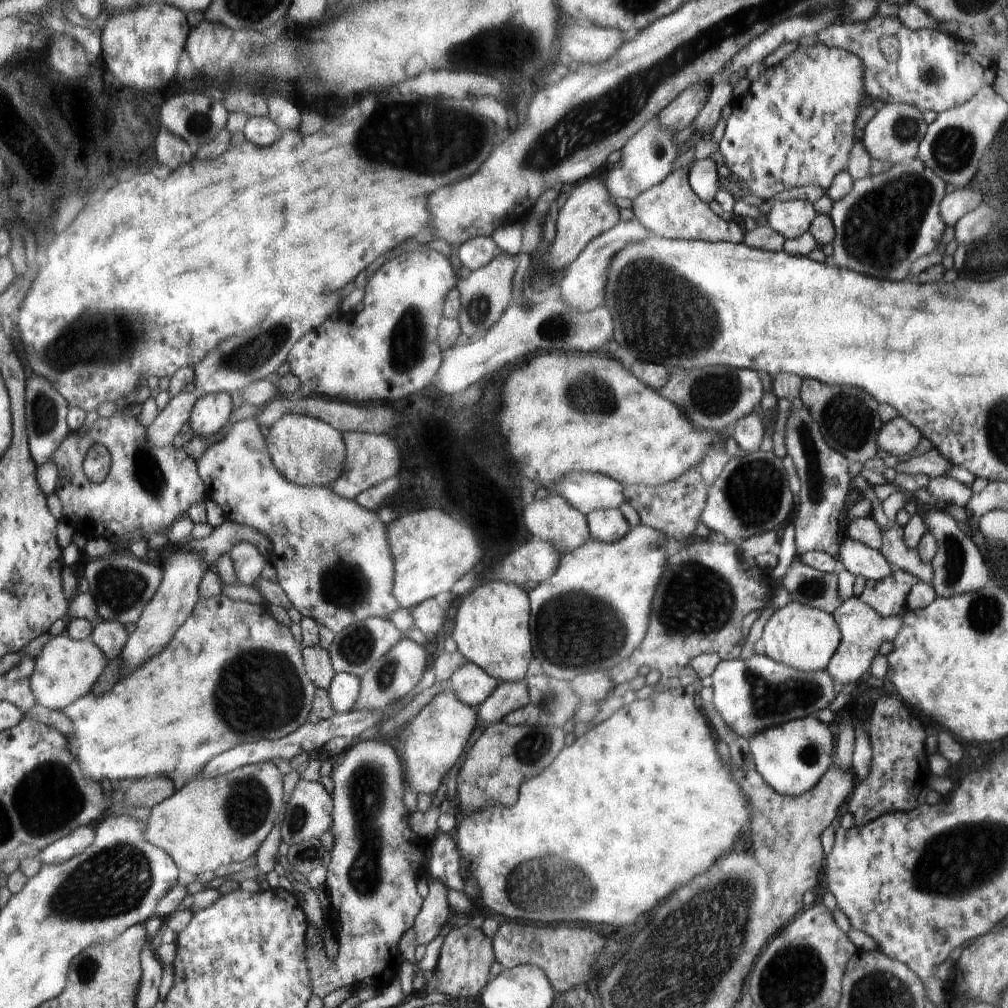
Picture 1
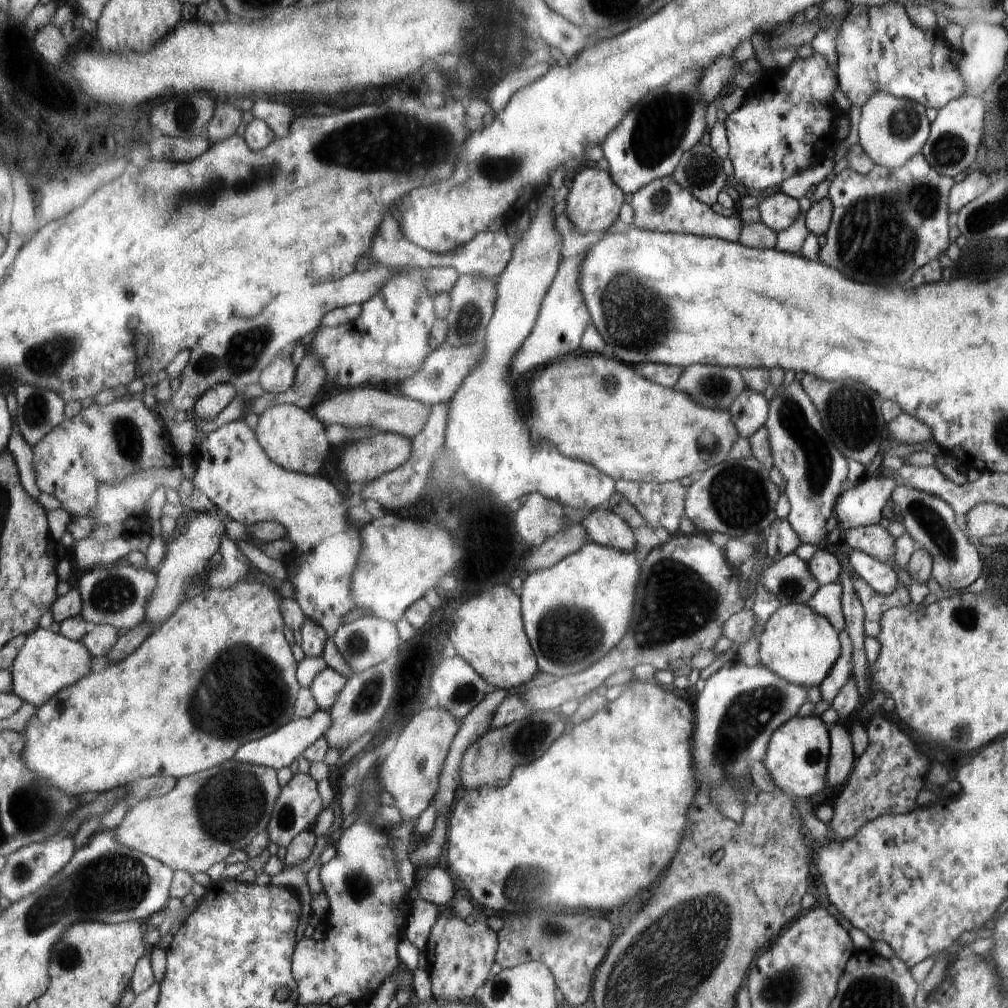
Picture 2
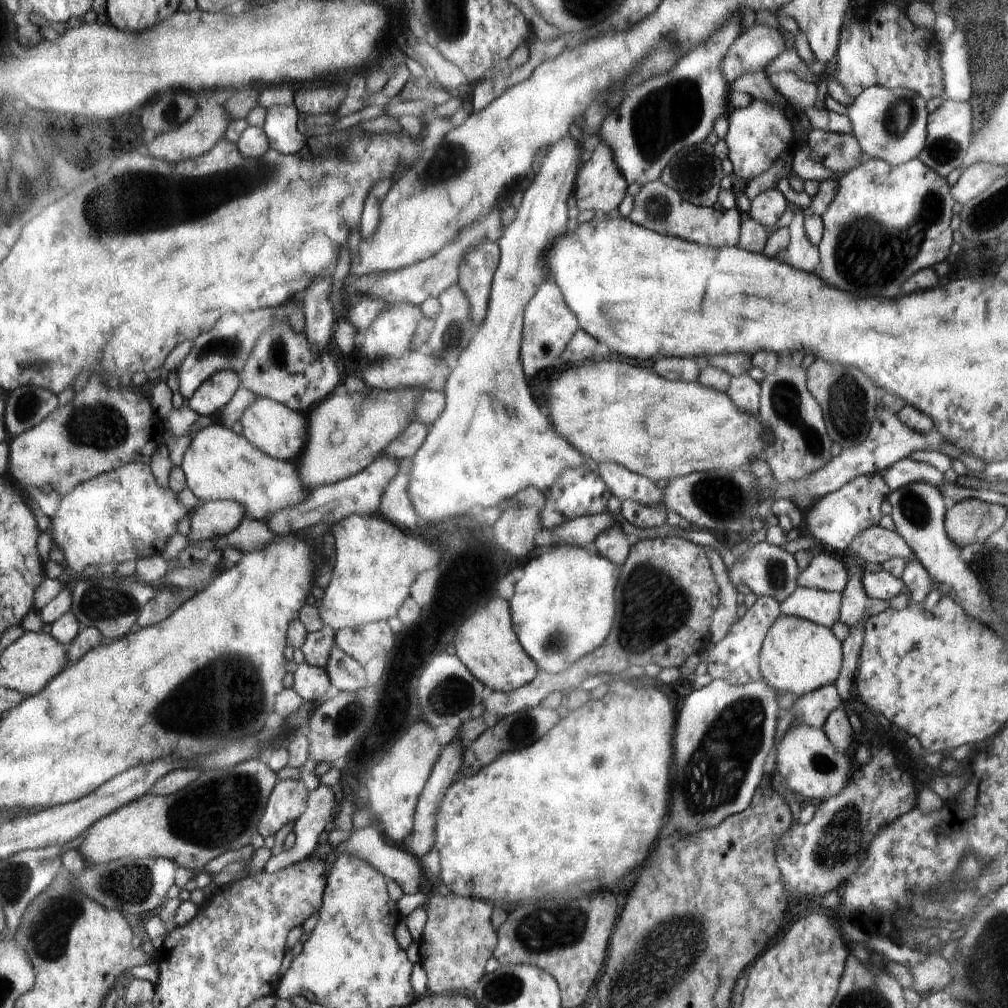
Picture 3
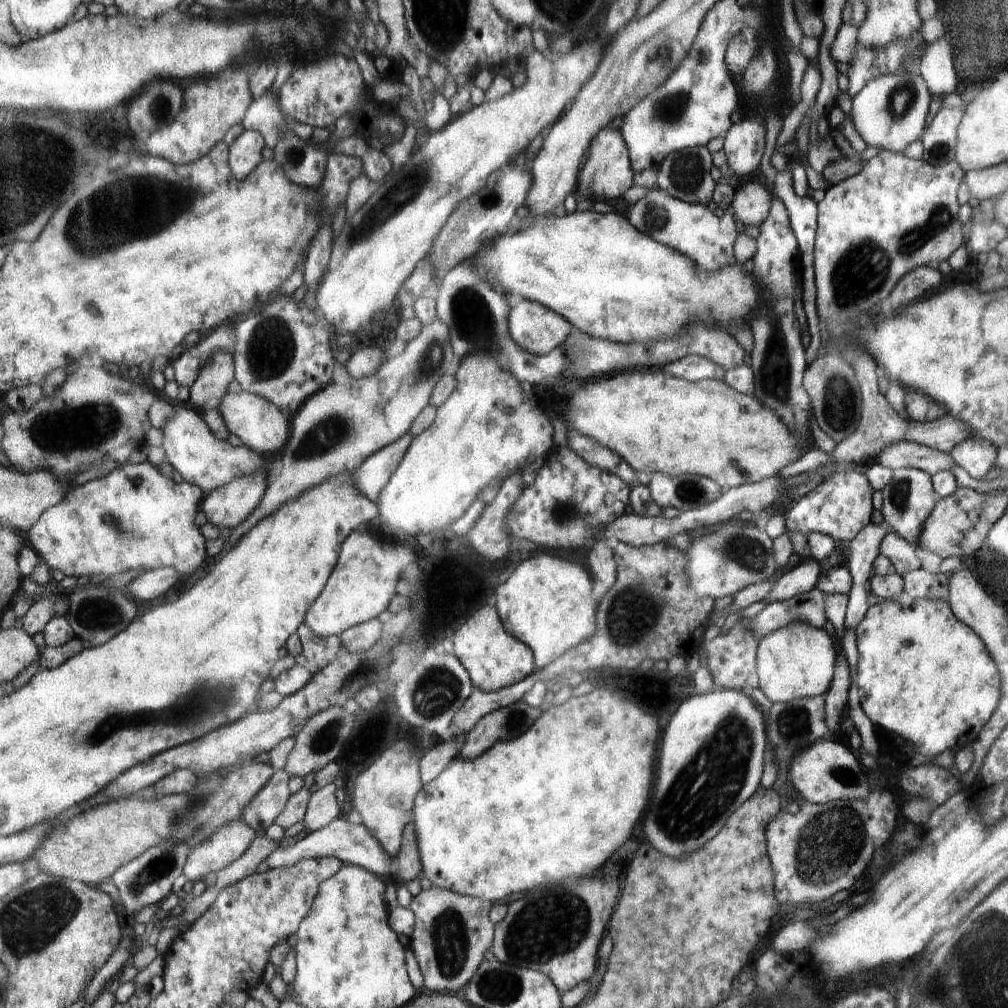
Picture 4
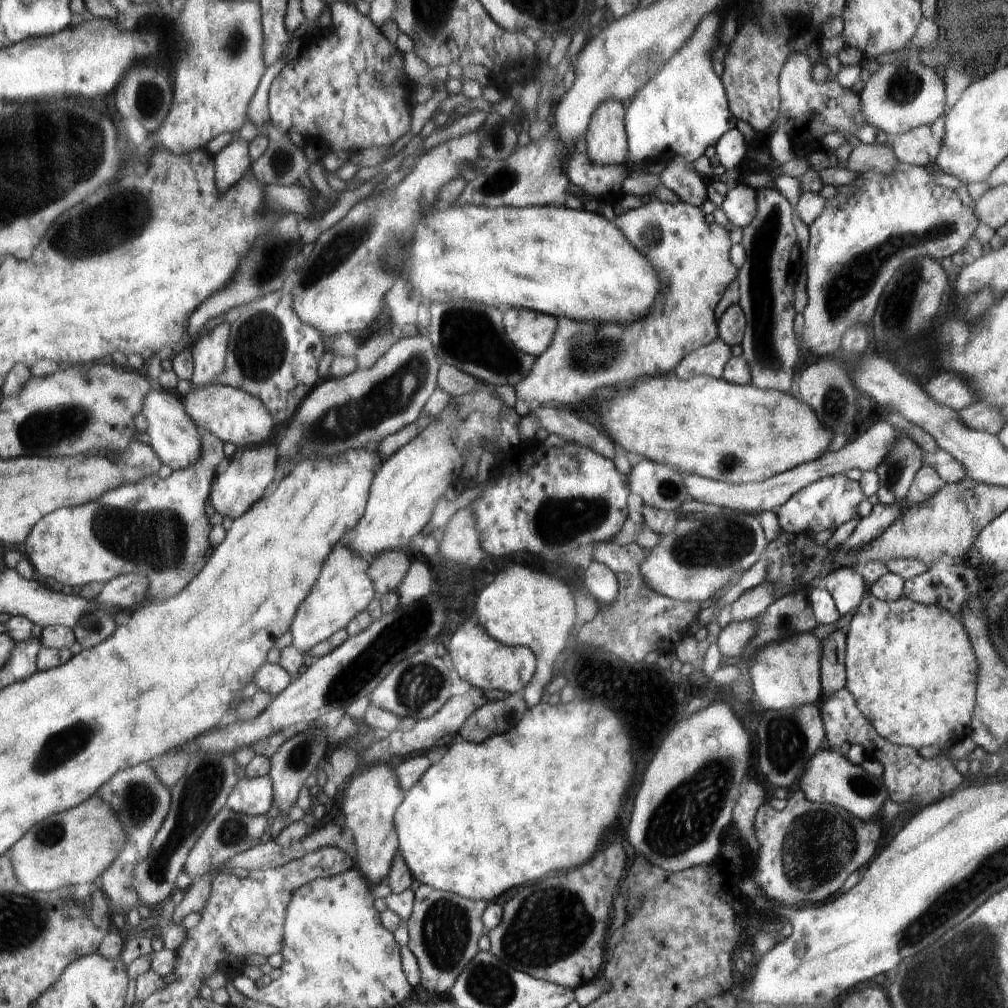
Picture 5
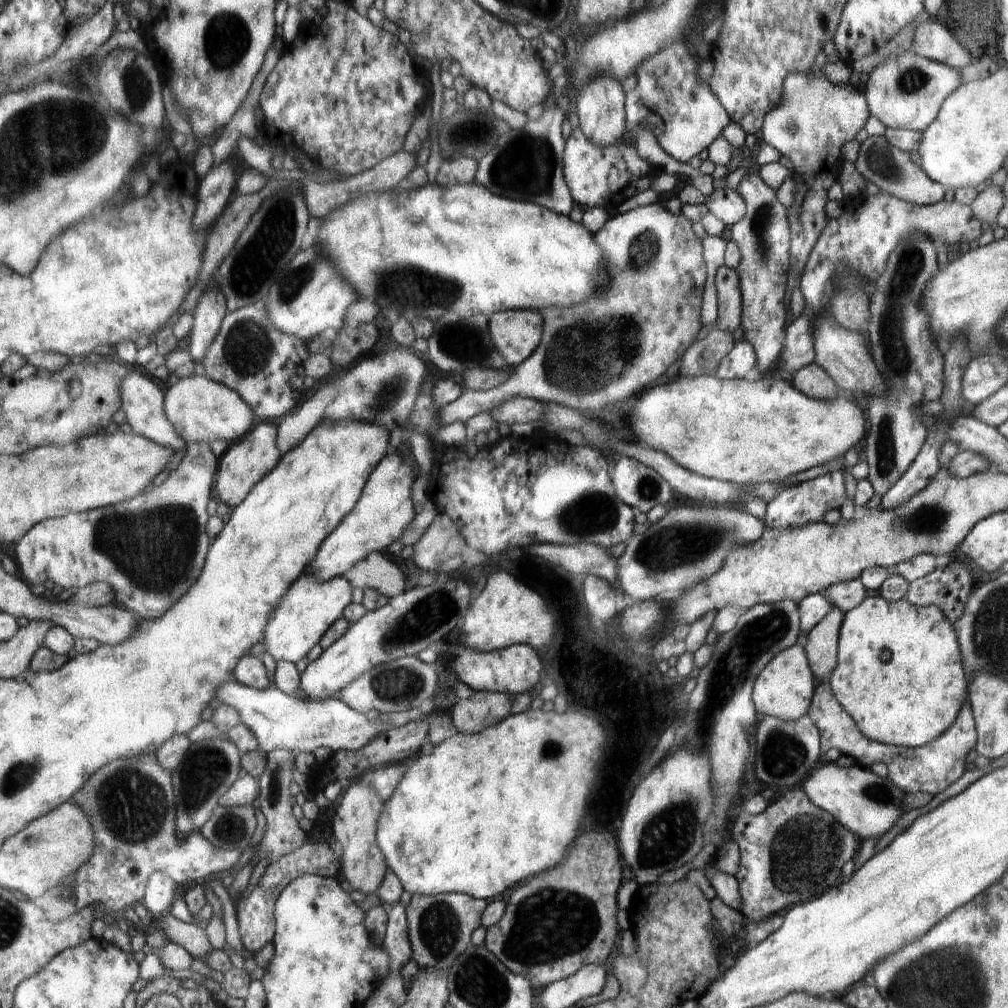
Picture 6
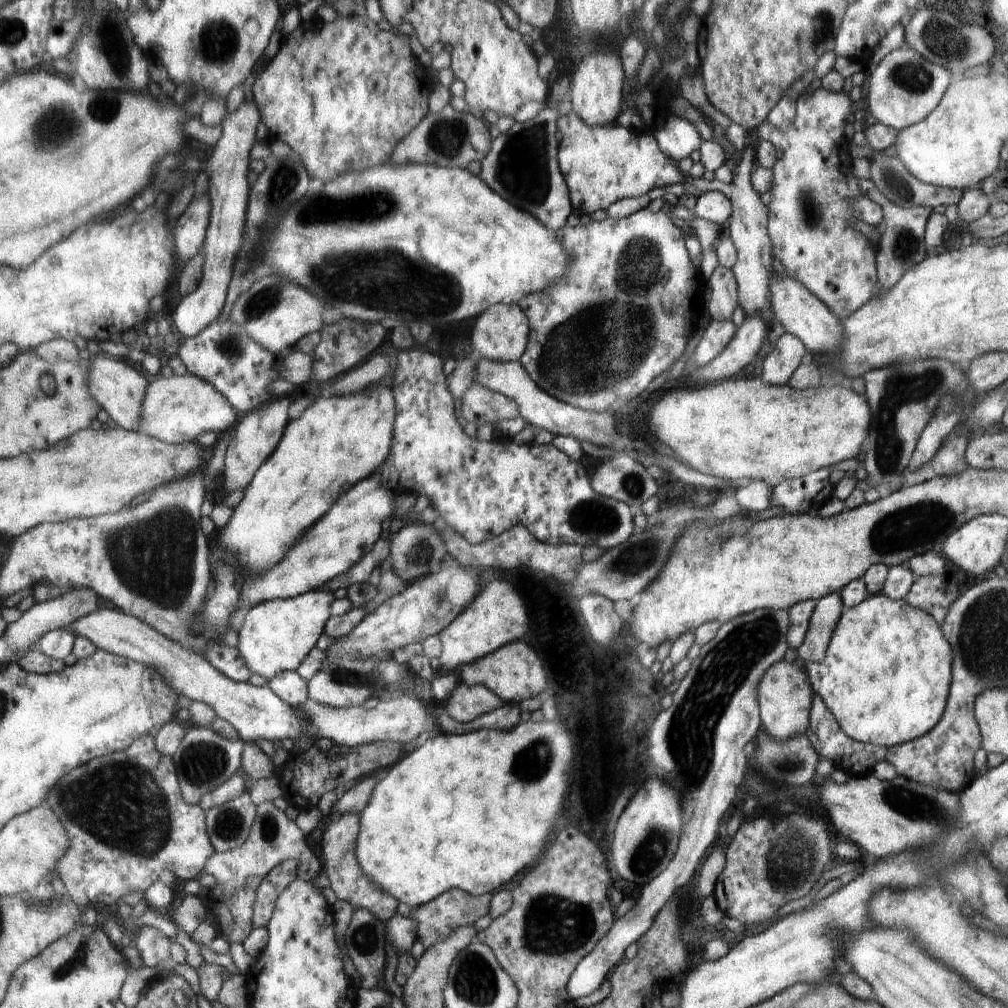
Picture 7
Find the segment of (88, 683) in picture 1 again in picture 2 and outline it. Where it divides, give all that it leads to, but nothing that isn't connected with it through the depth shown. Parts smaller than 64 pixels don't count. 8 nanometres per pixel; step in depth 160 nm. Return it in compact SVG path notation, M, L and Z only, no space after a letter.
M38 629L30 633L26 644L10 669L14 675L15 692L25 702L38 708L68 689L78 684L83 678L92 674L93 654L84 641L75 641L61 632Z

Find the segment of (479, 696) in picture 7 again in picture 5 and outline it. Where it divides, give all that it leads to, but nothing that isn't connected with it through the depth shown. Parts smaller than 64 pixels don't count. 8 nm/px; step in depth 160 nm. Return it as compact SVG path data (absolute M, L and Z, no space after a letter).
M513 693L503 700L487 701L466 718L460 736L468 742L480 744L494 734L510 732L527 710L525 698L521 693Z

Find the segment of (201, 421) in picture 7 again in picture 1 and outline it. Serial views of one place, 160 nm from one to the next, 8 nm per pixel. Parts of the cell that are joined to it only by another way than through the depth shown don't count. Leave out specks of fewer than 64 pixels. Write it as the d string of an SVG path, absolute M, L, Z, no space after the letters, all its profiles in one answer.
M286 415L270 426L269 450L277 470L297 486L330 487L346 466L344 434L322 419L306 415Z

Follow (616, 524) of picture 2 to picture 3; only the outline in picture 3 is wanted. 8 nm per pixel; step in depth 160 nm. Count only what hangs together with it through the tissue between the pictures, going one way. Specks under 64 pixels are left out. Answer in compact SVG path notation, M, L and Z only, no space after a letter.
M618 525L603 530L591 547L599 555L608 557L618 568L625 563L631 549L624 531Z

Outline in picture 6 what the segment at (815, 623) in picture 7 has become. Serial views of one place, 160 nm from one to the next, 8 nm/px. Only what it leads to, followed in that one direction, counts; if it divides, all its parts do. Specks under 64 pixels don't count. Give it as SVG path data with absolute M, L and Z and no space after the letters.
M833 606L808 633L805 650L812 673L819 682L829 681L838 666L838 641L843 618L843 612Z

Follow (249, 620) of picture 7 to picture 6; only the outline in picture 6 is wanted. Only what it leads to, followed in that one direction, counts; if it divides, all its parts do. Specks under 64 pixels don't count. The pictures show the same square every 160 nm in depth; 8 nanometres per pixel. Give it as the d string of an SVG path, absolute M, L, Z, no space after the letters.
M306 573L298 578L294 586L287 591L285 598L274 608L270 622L266 622L262 643L266 645L266 653L275 662L280 660L298 664L324 636L324 632L345 613L350 605L353 584L346 577L319 579L312 573Z

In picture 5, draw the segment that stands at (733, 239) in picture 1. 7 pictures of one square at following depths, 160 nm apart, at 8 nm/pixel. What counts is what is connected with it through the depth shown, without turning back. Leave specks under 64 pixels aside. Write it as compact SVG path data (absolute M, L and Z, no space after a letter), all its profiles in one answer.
M657 198L645 199L642 206L632 209L616 218L614 224L622 230L632 246L650 259L656 266L658 274L666 274L666 282L662 292L662 306L652 312L654 318L646 318L646 322L640 322L636 326L620 326L620 324L596 324L588 320L573 320L565 317L558 317L558 329L554 334L550 347L541 355L536 357L530 372L514 386L516 400L531 402L536 400L540 405L548 402L558 404L574 404L584 398L588 398L598 388L618 388L634 384L634 380L650 378L650 376L663 376L670 370L675 370L680 363L694 350L702 346L710 345L718 338L733 347L742 343L745 330L745 317L739 304L730 305L722 314L722 320L716 328L714 310L724 294L724 290L732 284L736 278L736 268L730 262L730 248L732 240L724 228L714 224L714 230L704 220L704 214L700 208L694 208L692 204L676 202L668 204Z

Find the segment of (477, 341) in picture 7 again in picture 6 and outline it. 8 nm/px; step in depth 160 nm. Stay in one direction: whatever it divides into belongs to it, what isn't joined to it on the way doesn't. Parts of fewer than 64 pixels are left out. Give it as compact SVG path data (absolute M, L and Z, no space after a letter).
M512 309L489 316L491 339L512 368L528 360L543 338L543 316L540 311Z

